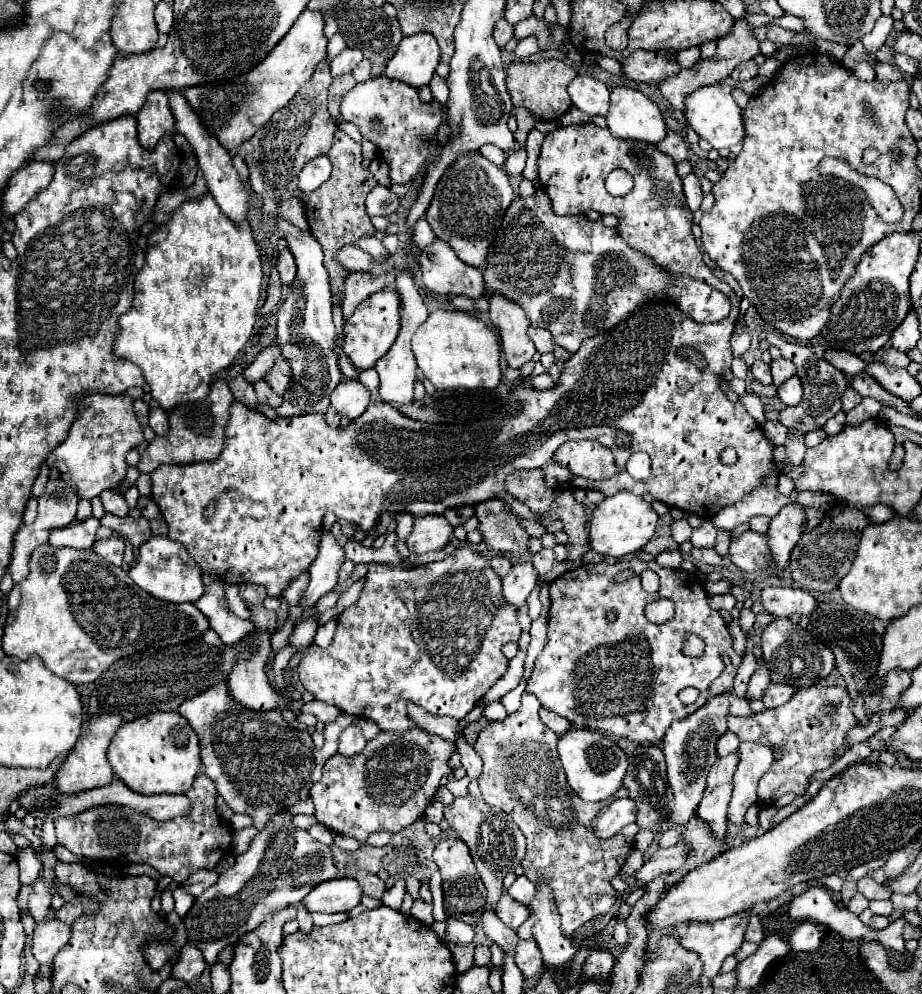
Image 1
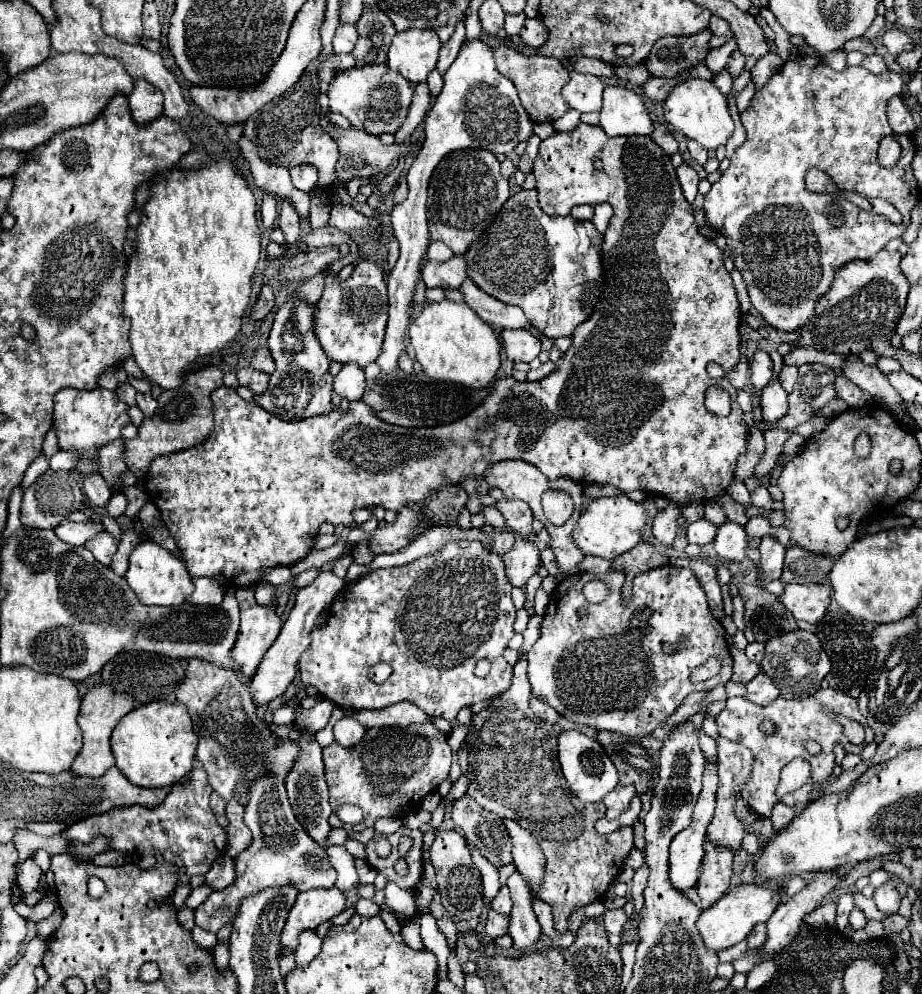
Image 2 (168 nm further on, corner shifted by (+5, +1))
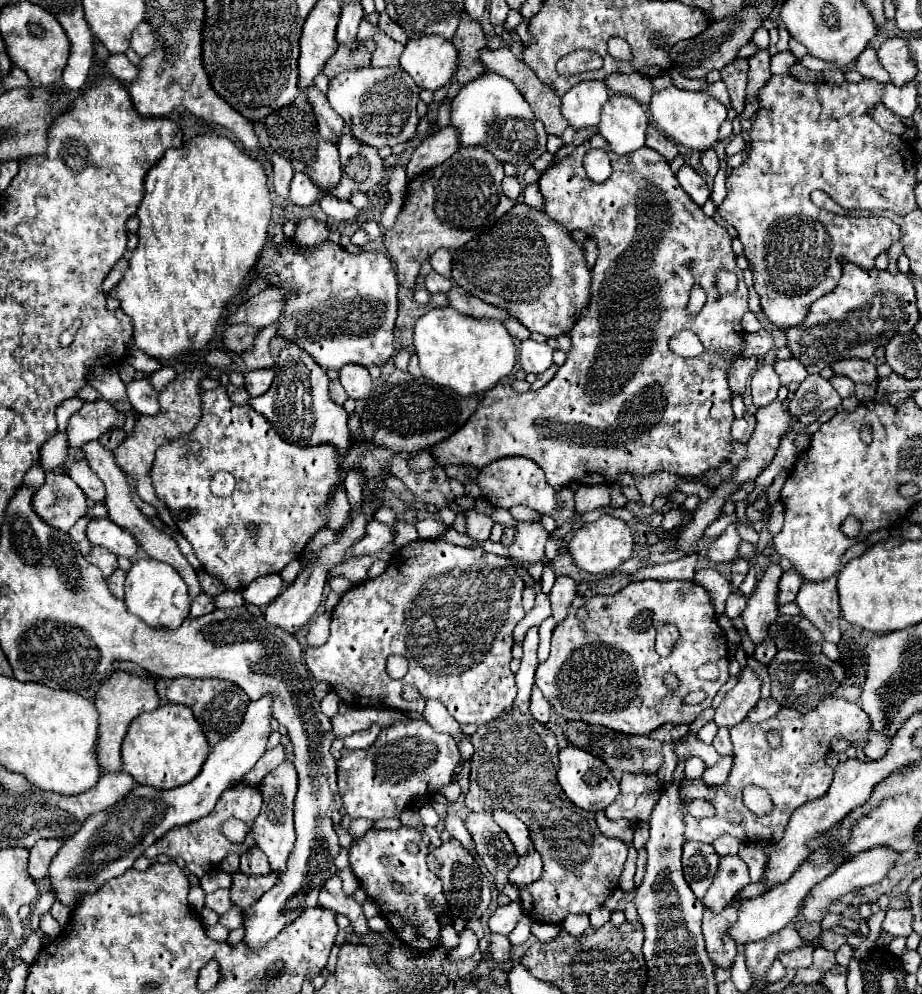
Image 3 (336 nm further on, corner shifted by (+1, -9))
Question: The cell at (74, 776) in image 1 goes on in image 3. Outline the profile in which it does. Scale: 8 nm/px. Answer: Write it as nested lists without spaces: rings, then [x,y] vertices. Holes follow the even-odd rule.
[[[116,669],[112,673],[112,677],[98,689],[94,703],[96,703],[96,709],[100,713],[100,739],[98,739],[100,765],[104,767],[104,771],[118,771],[118,769],[122,769],[120,745],[122,745],[122,739],[128,731],[128,725],[140,713],[154,711],[160,705],[160,697],[156,693],[154,681],[150,677]]]

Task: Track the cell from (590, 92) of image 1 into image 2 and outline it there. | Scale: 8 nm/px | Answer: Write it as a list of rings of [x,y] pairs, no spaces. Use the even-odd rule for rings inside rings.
[[[570,69],[570,81],[562,87],[568,105],[580,113],[594,113],[602,107],[604,83],[594,75],[582,75]]]

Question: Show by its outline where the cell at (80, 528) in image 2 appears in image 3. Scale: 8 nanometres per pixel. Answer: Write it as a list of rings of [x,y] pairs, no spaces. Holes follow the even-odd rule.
[[[108,517],[92,519],[88,523],[86,537],[92,545],[102,545],[118,557],[132,559],[138,553],[138,543],[134,543],[134,537],[128,531],[120,529],[116,523],[112,523]]]

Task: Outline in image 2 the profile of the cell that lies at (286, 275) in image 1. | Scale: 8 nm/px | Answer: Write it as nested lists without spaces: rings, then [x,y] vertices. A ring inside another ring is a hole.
[[[282,205],[282,207],[280,207],[278,227],[280,227],[282,233],[284,233],[288,247],[298,245],[298,239],[300,239],[300,221],[298,221],[296,211],[292,209],[292,205]]]

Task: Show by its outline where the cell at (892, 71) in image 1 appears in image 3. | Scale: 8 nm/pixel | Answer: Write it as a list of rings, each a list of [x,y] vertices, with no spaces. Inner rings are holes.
[[[866,47],[862,51],[862,55],[856,59],[856,71],[866,77],[866,79],[874,79],[878,83],[888,83],[888,73],[884,71],[884,67],[880,67],[878,63],[878,57],[876,57],[876,51],[872,47]]]

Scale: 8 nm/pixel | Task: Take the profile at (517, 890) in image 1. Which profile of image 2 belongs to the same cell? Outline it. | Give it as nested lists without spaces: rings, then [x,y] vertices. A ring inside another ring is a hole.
[[[502,885],[500,887],[500,893],[494,897],[492,909],[496,909],[498,913],[510,915],[510,911],[512,911],[512,897],[510,897],[510,889],[506,885]]]

